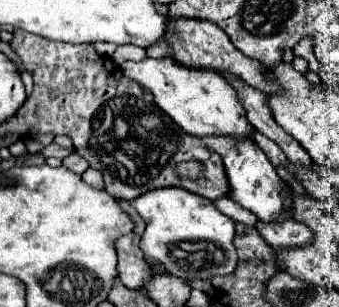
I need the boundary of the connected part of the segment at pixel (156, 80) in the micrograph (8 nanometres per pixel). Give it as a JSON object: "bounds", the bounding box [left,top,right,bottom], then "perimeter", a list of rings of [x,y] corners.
{"bounds":[120,59,252,137],"perimeter":[[[142,59],[142,61],[124,61],[120,65],[122,73],[128,79],[134,79],[138,85],[148,89],[154,95],[154,103],[186,133],[204,137],[204,135],[236,135],[250,137],[252,125],[246,119],[244,107],[236,99],[234,89],[214,75],[214,71],[190,71],[190,67],[178,67],[174,59]]]}

